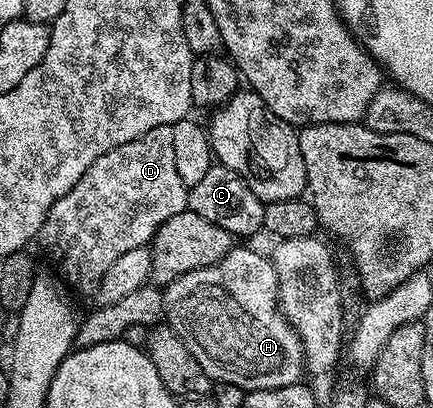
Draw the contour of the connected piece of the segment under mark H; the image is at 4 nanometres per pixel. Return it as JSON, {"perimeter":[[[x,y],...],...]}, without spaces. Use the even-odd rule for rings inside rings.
{"perimeter":[[[232,248],[217,264],[185,272],[163,290],[166,325],[197,356],[215,382],[237,384],[244,392],[285,388],[305,374],[303,345],[279,310],[279,285],[270,257]]]}

